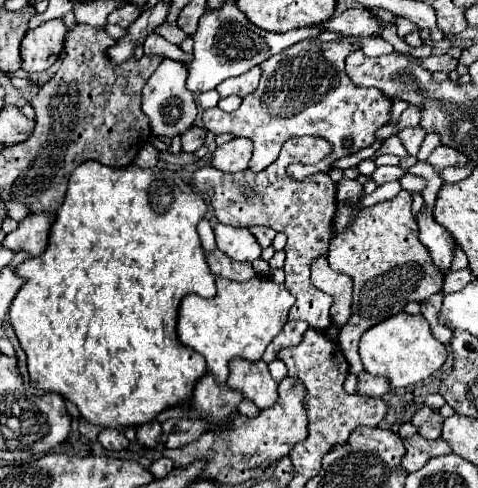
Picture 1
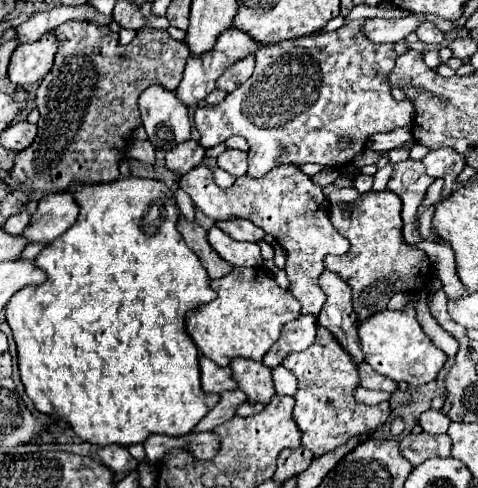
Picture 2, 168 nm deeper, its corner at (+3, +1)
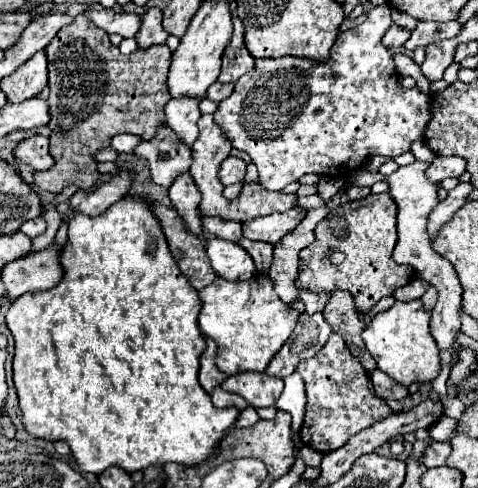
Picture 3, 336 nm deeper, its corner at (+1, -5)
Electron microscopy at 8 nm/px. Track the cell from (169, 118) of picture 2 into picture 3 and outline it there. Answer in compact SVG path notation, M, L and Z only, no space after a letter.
M168 126L158 128L156 138L140 142L134 154L148 160L150 178L162 188L170 188L174 178L184 174L192 162L192 150L178 142L178 136Z

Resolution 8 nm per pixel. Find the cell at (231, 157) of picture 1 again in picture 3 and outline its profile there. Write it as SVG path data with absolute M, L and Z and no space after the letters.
M228 156L218 170L218 178L224 186L236 184L236 182L244 182L244 174L246 174L246 164L240 158Z

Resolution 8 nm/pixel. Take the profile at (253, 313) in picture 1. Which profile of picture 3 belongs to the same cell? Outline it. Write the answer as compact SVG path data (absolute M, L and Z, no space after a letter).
M254 274L254 278L246 282L216 278L210 286L200 290L200 300L202 310L198 326L216 342L218 368L228 376L240 372L264 372L274 354L290 338L300 316L278 298L268 274Z

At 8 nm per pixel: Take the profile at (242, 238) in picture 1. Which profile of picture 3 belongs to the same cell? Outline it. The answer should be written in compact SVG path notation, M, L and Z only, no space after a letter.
M214 238L206 244L206 254L214 272L224 280L248 280L256 272L252 258L236 242Z

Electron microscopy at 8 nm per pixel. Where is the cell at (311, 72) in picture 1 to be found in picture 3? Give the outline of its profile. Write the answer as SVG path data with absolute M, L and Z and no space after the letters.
M382 4L382 6L376 6L372 8L368 14L366 14L366 22L358 24L356 28L352 30L346 30L338 36L338 40L334 42L332 50L330 50L330 60L328 62L306 62L304 58L260 58L256 60L256 66L244 74L238 82L236 82L236 88L234 92L222 100L218 104L218 110L214 112L214 122L222 128L222 132L230 138L230 142L234 144L234 148L238 150L244 150L252 162L256 164L258 168L258 174L260 174L260 184L266 188L266 190L282 190L284 186L288 186L290 182L296 182L300 176L304 174L320 174L320 176L348 176L352 170L356 170L358 166L362 166L362 162L366 162L370 156L388 156L388 158L396 158L404 152L410 150L410 144L418 138L424 136L424 130L432 118L432 112L430 112L430 96L420 92L416 86L414 88L404 88L400 86L400 80L398 80L398 74L396 74L396 68L394 68L394 58L392 58L392 52L382 44L382 36L386 34L388 26L392 24L392 8L388 4Z

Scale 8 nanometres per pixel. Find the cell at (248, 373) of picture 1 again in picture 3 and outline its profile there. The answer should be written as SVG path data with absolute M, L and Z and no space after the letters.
M244 372L228 376L220 384L220 388L242 396L254 408L264 408L264 406L274 406L284 388L284 382L264 372Z

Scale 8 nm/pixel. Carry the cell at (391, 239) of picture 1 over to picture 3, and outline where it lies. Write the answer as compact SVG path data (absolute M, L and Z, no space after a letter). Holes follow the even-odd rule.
M368 194L358 202L348 202L346 206L342 204L340 210L340 214L334 210L316 226L314 244L300 252L300 274L296 278L296 286L312 292L346 290L352 294L356 310L366 314L380 298L392 296L396 288L406 286L414 276L414 270L392 260L396 244L396 204L390 194ZM330 250L342 252L346 256L344 262L330 262Z

